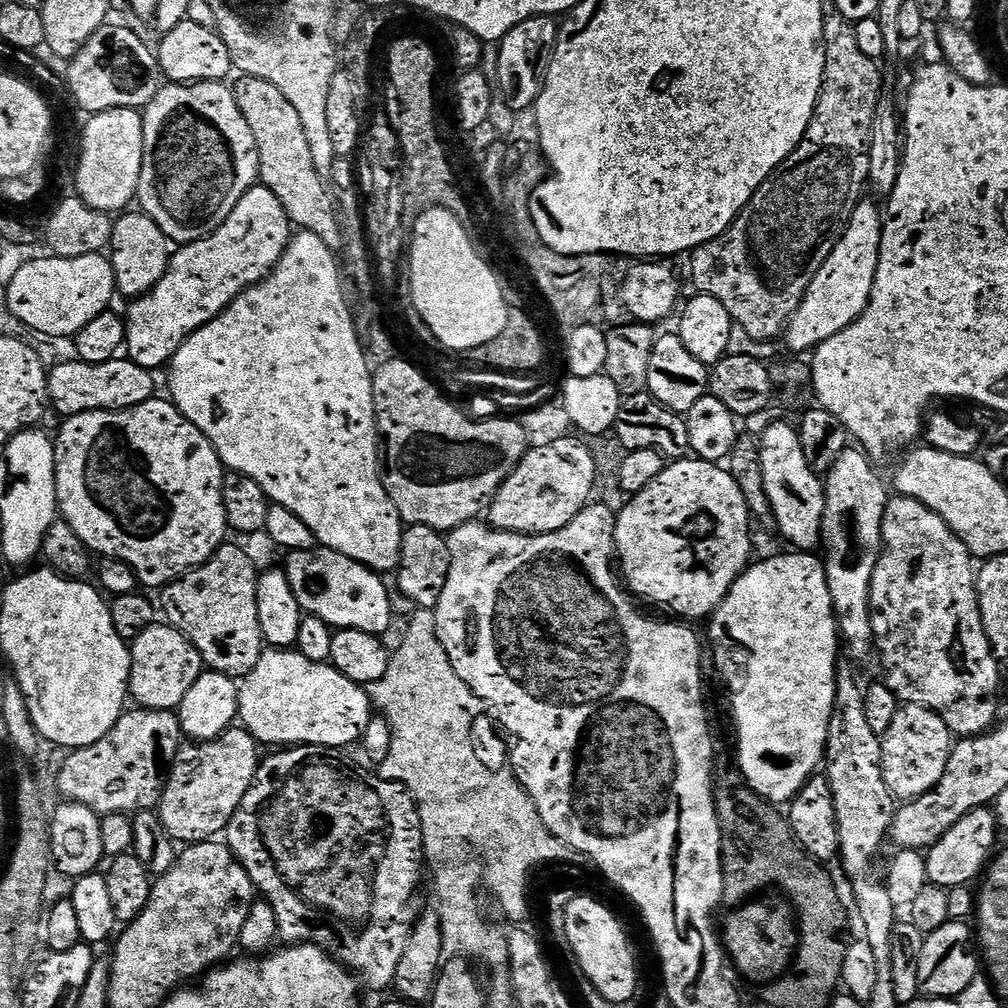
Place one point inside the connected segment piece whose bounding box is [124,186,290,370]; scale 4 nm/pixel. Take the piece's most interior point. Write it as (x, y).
(203, 278)

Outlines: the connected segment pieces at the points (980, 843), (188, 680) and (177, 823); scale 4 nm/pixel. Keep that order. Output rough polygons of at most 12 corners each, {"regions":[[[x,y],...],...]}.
{"regions":[[[991,807],[966,813],[927,849],[927,883],[971,885],[993,859]],[[152,624],[131,641],[130,696],[179,709],[206,671],[177,628]],[[247,728],[176,751],[160,824],[187,846],[219,837],[262,759]]]}

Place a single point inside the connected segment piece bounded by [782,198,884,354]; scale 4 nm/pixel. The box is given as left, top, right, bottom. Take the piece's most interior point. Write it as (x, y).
(841, 291)

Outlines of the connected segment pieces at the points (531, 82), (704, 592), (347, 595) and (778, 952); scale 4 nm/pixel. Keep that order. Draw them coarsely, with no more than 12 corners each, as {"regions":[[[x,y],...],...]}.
{"regions":[[[532,16],[499,41],[498,82],[517,114],[544,89],[558,24]],[[669,463],[619,509],[627,587],[711,617],[753,559],[727,467]],[[323,546],[287,553],[301,612],[378,637],[392,627],[371,568]],[[756,898],[724,920],[727,959],[757,986],[792,967],[793,913]]]}

